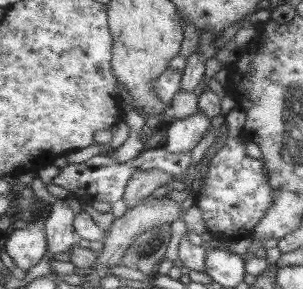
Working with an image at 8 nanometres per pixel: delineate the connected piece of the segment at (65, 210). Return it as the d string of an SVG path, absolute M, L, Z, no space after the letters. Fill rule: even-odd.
M65 199L57 200L48 216L47 221L47 242L48 253L51 255L49 262L54 262L54 254L68 252L78 242L77 231L74 227L74 216L76 212L71 210L70 204Z

